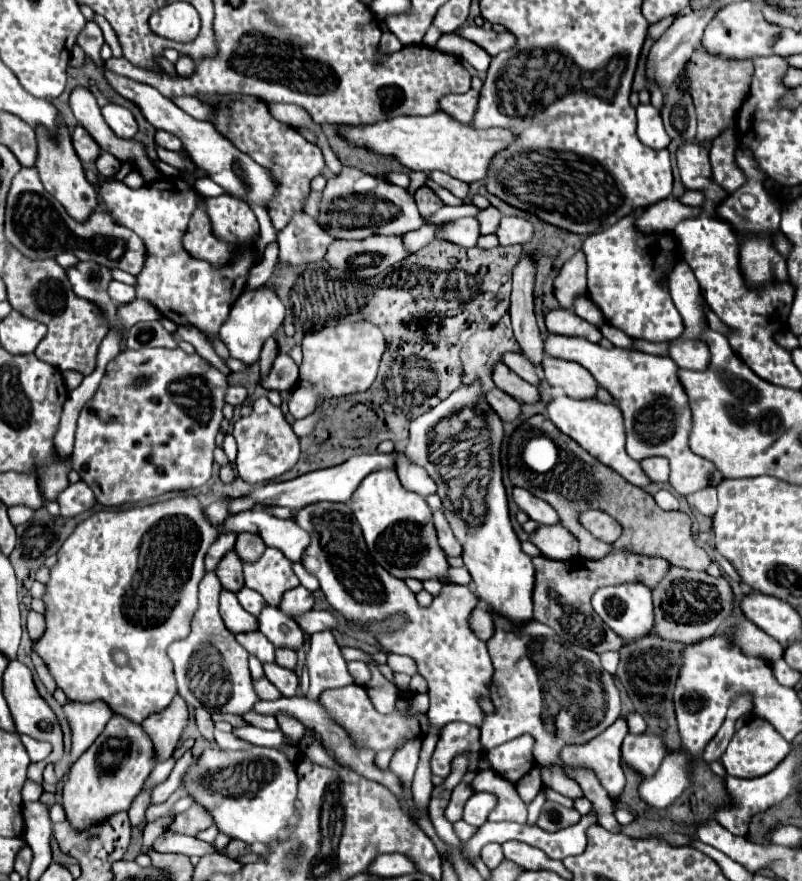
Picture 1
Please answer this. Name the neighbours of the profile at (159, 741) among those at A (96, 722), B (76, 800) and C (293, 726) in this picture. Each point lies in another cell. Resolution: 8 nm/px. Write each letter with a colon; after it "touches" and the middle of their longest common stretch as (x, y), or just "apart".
A: apart
B: touches (151, 742)
C: apart

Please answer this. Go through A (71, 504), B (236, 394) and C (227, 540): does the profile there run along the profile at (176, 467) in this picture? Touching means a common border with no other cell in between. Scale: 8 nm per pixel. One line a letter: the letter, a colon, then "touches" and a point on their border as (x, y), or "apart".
A: touches (90, 489)
B: touches (225, 395)
C: apart

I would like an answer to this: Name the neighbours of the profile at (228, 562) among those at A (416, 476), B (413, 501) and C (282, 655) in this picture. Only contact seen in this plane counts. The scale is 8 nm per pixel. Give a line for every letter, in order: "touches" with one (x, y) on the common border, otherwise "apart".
A: apart
B: apart
C: apart

